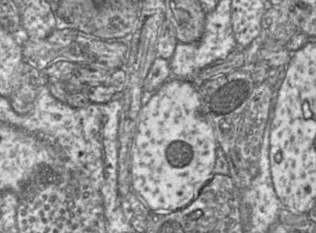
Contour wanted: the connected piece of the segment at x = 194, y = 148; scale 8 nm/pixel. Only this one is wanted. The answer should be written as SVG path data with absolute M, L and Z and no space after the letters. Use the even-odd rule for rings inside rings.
M172 77L147 96L138 114L131 155L131 190L151 212L172 212L189 205L212 178L217 139L201 114L198 87Z

